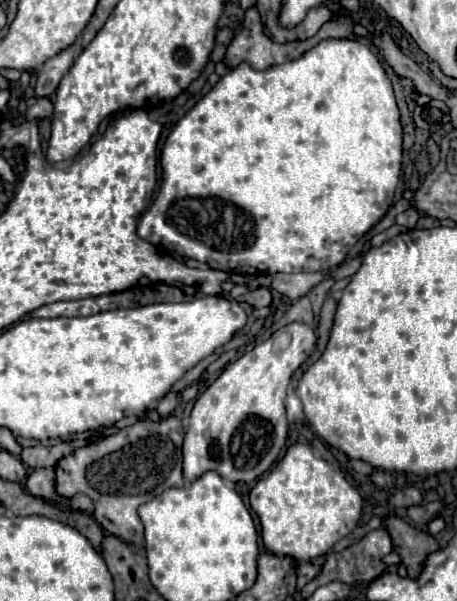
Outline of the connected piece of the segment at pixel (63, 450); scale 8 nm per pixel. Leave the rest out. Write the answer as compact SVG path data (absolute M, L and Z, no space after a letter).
M67 440L57 446L33 446L33 448L23 448L21 460L31 466L31 468L53 468L65 454L71 454L75 448L85 446L87 440Z

